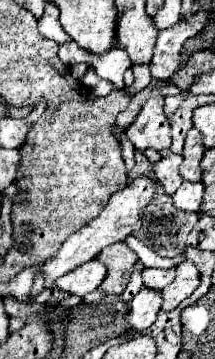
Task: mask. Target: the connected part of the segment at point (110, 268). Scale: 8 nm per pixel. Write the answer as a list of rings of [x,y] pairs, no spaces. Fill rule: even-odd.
[[[115,242],[111,246],[103,248],[101,254],[97,256],[97,260],[103,260],[103,264],[107,264],[107,278],[95,292],[91,292],[83,298],[85,302],[97,302],[109,294],[119,296],[125,290],[125,286],[129,284],[131,272],[139,258],[125,242]]]

